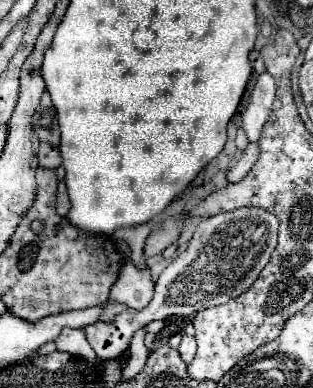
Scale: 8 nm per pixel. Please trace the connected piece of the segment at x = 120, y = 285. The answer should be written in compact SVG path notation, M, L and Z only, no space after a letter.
M125 261L111 287L109 301L123 303L131 309L143 309L153 297L153 285L149 267L139 269L133 261Z

